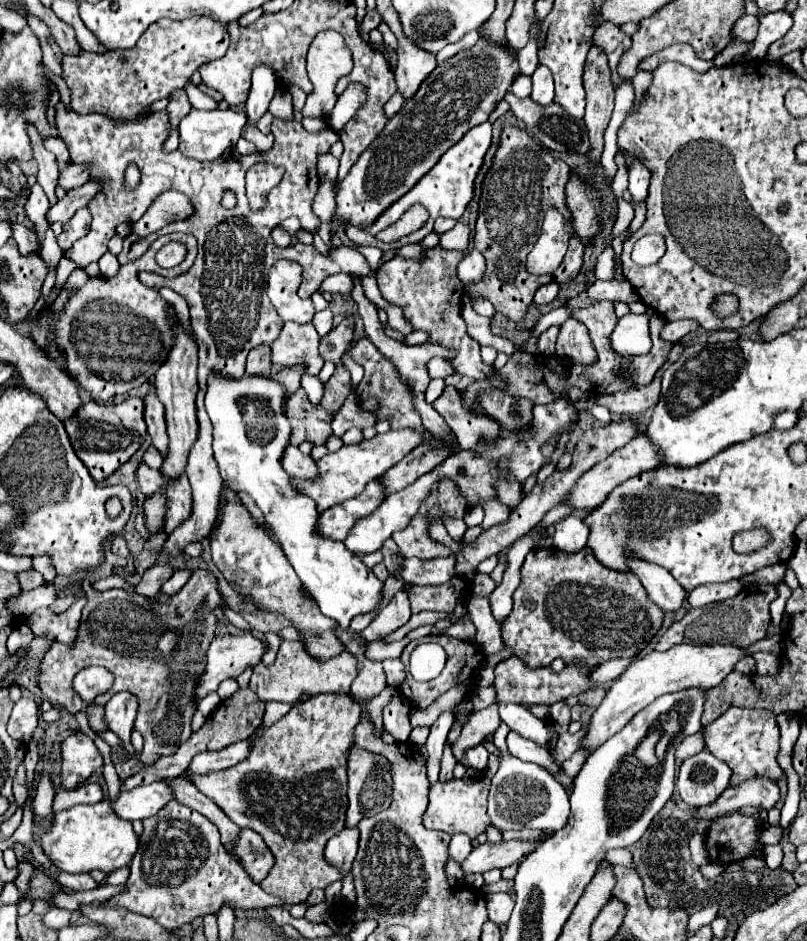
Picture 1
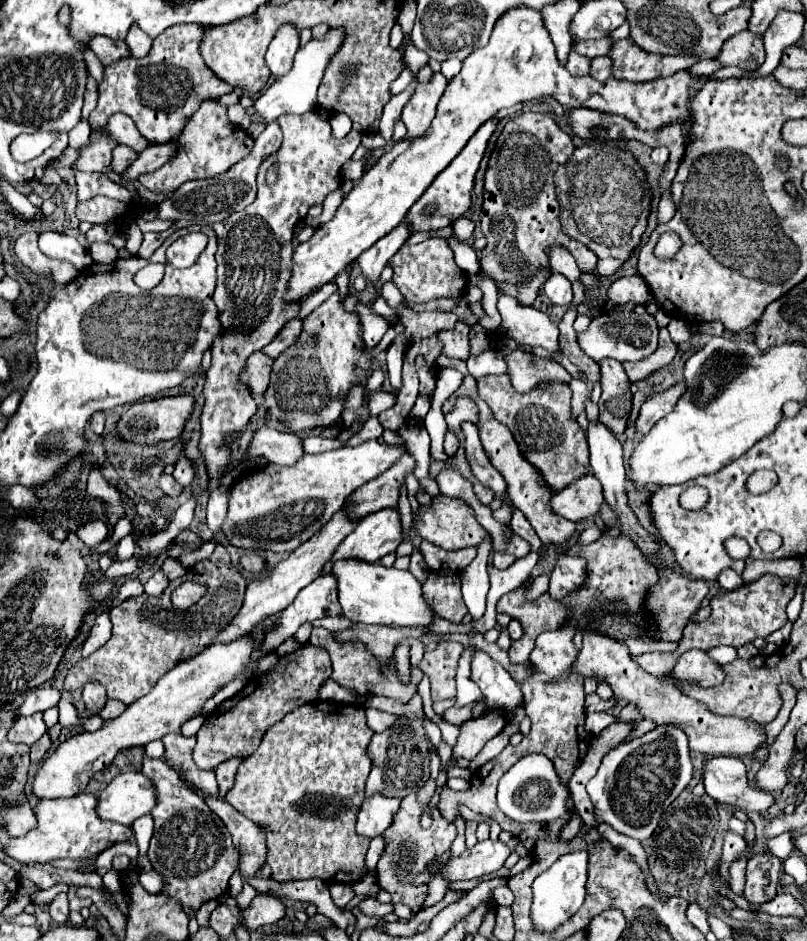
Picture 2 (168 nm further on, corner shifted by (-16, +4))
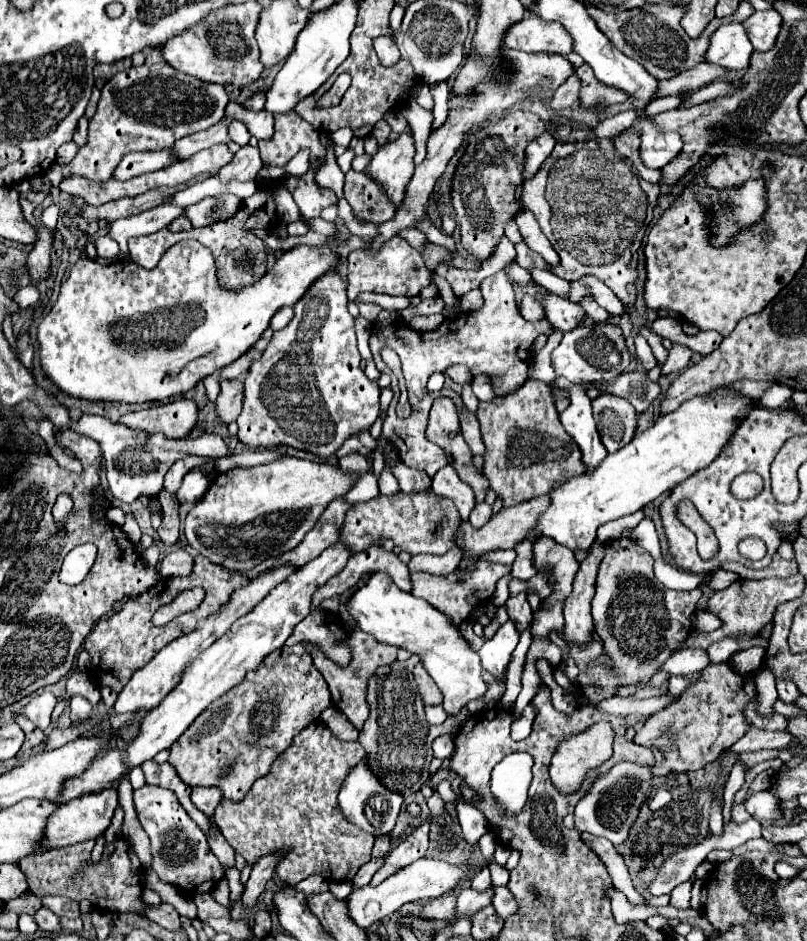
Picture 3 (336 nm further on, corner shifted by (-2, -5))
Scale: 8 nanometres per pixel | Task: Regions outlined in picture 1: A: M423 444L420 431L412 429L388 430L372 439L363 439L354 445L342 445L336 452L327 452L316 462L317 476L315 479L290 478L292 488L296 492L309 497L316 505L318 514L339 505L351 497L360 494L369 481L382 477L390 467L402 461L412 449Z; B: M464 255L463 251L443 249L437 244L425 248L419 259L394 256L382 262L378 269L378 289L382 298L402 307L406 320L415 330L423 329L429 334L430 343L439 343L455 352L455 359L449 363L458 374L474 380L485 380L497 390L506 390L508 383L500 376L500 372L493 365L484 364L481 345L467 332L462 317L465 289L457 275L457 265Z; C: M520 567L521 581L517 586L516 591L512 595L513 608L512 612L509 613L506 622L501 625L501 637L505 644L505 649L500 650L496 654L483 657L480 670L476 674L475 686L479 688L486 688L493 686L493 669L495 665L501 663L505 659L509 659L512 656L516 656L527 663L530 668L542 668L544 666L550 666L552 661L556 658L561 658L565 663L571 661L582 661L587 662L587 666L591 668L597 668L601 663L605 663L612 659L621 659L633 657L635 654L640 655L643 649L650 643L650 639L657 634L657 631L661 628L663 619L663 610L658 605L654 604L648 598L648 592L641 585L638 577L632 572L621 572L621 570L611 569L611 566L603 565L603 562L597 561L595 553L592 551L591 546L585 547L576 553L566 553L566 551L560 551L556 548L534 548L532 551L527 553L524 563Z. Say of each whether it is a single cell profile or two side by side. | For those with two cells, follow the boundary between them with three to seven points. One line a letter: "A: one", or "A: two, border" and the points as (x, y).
A: one
B: one
C: one

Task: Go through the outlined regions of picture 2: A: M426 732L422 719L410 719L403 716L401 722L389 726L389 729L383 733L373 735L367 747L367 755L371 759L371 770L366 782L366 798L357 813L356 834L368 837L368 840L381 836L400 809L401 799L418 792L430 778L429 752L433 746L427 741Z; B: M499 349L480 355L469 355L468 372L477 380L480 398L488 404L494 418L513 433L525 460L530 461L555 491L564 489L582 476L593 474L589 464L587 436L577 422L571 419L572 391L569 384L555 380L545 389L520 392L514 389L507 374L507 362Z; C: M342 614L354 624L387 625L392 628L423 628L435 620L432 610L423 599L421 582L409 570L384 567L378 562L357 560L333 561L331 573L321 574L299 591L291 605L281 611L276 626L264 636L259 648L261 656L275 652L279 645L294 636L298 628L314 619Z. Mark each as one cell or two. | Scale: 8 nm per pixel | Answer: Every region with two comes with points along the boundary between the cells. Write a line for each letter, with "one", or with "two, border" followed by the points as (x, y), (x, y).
A: two, border (366, 797), (374, 793), (382, 793), (385, 796), (398, 797), (400, 799)
B: two, border (506, 374), (490, 373), (481, 376), (477, 380)
C: two, border (331, 573), (336, 581), (336, 594), (341, 613)

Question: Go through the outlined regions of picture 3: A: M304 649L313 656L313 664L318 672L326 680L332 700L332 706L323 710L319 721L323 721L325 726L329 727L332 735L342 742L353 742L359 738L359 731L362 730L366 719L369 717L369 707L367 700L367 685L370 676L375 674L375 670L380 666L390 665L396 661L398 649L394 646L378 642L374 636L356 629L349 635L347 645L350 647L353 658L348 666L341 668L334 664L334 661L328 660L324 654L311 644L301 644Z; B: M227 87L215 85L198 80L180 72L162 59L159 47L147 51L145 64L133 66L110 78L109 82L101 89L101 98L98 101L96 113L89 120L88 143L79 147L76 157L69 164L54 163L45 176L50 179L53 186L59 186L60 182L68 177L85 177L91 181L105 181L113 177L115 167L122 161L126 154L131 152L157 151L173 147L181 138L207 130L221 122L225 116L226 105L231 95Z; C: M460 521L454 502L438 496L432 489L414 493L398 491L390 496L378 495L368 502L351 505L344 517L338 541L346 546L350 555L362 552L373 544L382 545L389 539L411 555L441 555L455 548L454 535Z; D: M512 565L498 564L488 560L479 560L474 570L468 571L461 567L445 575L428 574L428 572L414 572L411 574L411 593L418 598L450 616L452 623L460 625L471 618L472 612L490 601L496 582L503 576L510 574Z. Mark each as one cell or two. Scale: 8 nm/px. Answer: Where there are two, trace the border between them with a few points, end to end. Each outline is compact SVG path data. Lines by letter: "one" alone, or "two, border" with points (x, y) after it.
A: two, border (332, 705), (345, 717), (358, 731)
B: one
C: one
D: one

